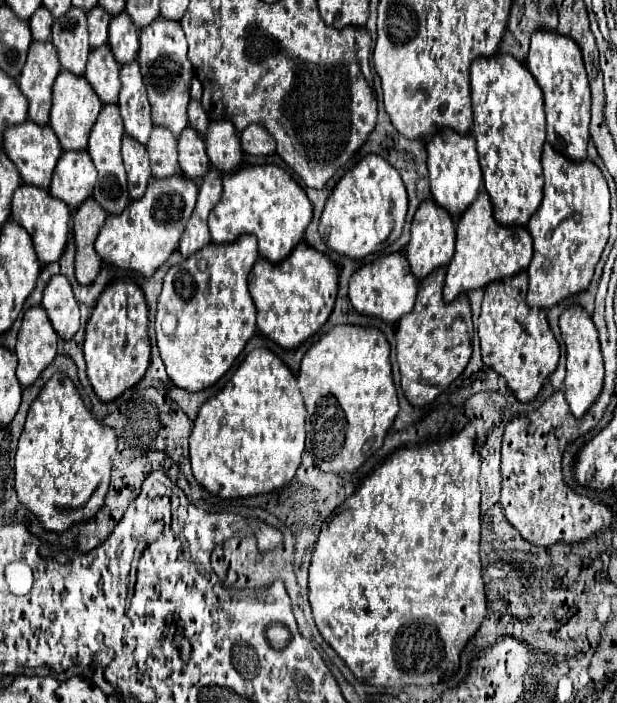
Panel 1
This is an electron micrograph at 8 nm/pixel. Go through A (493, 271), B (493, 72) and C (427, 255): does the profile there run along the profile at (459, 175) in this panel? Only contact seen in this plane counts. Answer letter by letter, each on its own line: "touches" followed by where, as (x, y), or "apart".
A: touches (470, 203)
B: touches (478, 159)
C: touches (444, 209)

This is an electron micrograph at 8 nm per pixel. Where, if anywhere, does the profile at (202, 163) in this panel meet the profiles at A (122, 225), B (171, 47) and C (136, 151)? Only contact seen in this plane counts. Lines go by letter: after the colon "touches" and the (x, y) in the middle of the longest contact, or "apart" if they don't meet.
A: touches (189, 178)
B: touches (182, 130)
C: apart

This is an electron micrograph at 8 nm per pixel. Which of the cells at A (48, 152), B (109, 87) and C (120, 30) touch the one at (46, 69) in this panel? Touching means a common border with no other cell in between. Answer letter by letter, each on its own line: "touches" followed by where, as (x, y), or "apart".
A: touches (37, 122)
B: apart
C: apart

